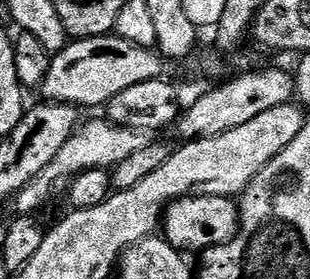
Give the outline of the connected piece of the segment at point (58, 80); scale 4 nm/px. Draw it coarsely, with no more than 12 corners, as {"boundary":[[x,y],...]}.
{"boundary":[[118,34],[52,55],[42,99],[81,110],[160,79],[164,57]]}

